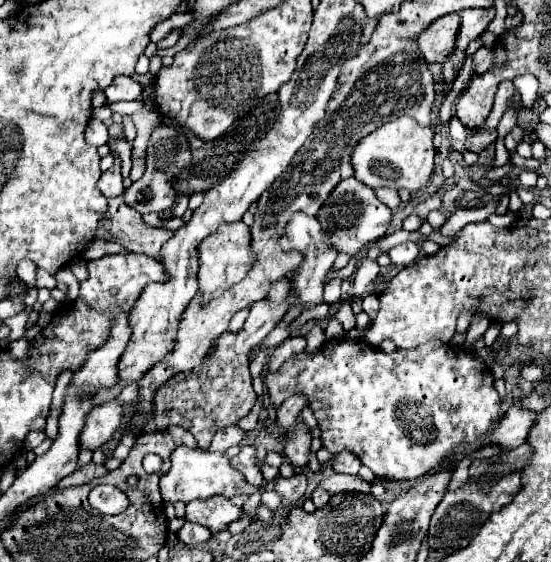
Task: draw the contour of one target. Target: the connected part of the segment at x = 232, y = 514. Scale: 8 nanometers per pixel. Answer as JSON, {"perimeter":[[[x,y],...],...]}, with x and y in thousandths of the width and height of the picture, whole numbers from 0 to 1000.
{"perimeter":[[[383,883],[379,890],[350,890],[339,897],[336,922],[376,936],[383,947],[412,940],[416,929],[437,922],[437,904],[408,890],[408,883]]]}

